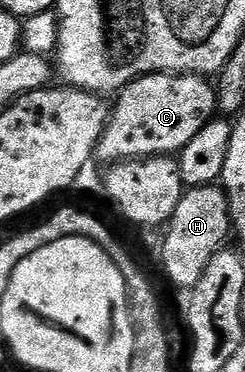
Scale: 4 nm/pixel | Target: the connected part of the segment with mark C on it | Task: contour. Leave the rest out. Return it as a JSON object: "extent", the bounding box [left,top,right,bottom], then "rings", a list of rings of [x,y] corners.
{"extent":[97,73,216,163],"rings":[[[150,73],[144,77],[139,77],[135,81],[131,81],[125,89],[119,90],[117,100],[119,102],[113,105],[107,118],[107,126],[99,140],[99,148],[97,150],[98,160],[107,161],[106,163],[118,163],[120,161],[138,161],[148,157],[169,157],[182,153],[183,148],[189,143],[189,139],[193,139],[193,135],[197,135],[197,131],[201,131],[201,127],[208,125],[216,116],[216,86],[209,83],[208,78],[203,75],[193,73]]]}

